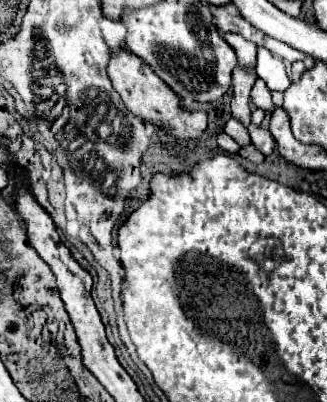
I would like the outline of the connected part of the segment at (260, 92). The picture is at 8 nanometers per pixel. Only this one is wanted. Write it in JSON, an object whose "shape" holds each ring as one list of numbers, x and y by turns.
{"shape":[[256,79,254,87,252,87,252,101,256,107,260,107,264,113,272,113,276,109,276,105,272,103,270,91,266,87,266,83,262,79]]}

